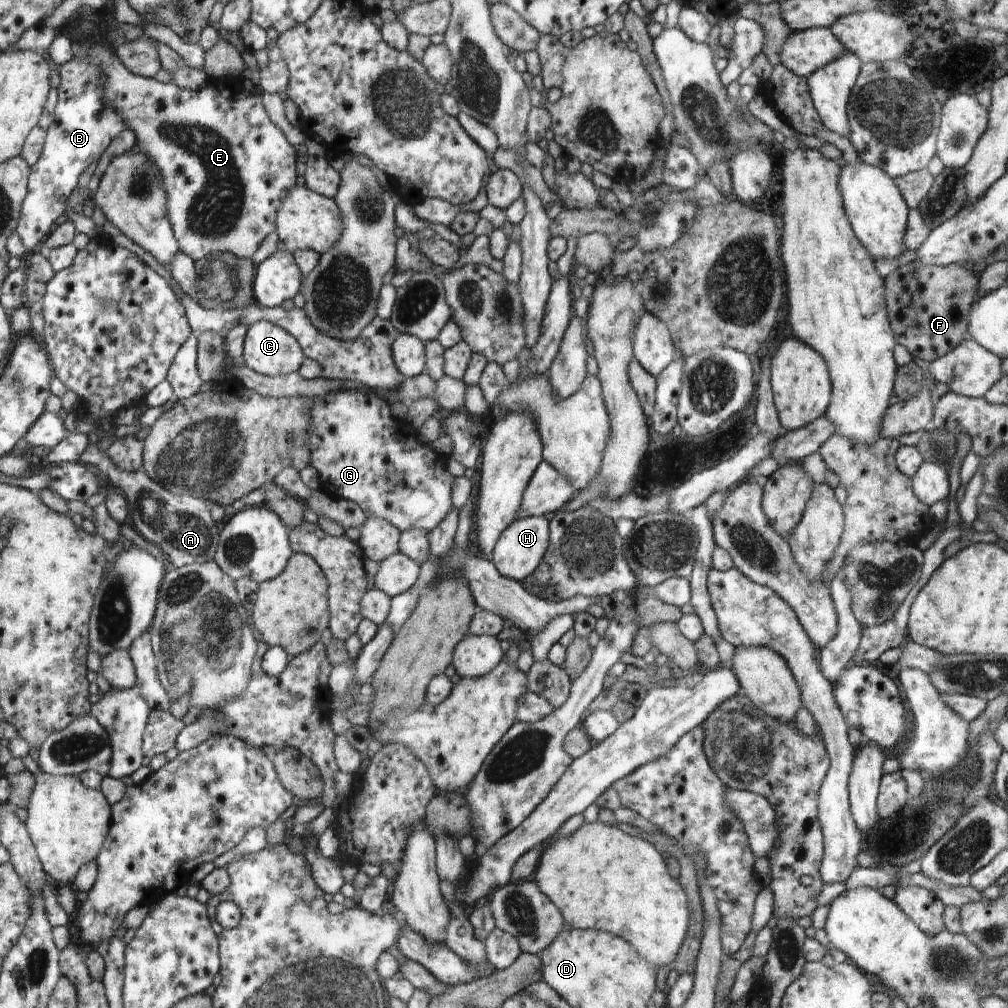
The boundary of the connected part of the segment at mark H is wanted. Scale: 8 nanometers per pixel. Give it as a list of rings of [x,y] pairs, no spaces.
[[[545,516],[514,519],[496,541],[491,561],[496,570],[506,578],[520,582],[529,580],[537,566],[544,560],[549,548],[549,518]]]

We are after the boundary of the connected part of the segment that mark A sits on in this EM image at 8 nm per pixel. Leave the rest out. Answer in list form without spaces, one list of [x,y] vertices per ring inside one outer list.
[[[100,442],[89,445],[79,458],[83,464],[92,464],[103,471],[107,480],[122,490],[127,502],[128,519],[140,536],[157,546],[160,553],[168,556],[172,568],[180,568],[190,563],[212,561],[217,546],[221,525],[210,515],[214,502],[190,495],[186,492],[167,491],[154,482],[142,469],[126,472],[117,469],[108,458]]]

